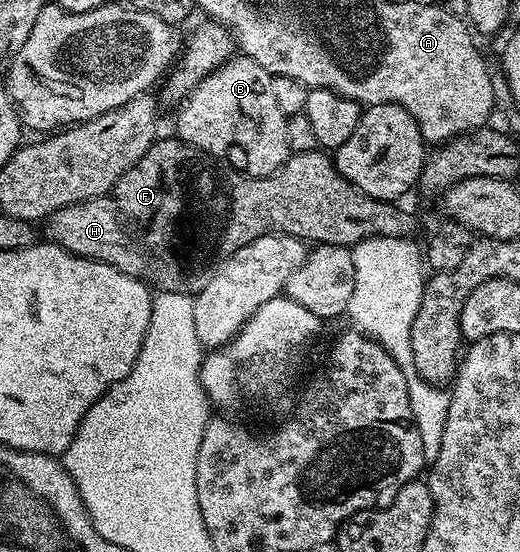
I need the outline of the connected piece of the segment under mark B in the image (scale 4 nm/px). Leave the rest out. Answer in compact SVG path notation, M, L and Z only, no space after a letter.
M243 54L214 70L194 89L191 96L179 105L175 135L186 144L192 144L212 157L226 160L246 176L271 176L279 173L288 161L292 147L288 141L288 117L278 106L278 98L272 85L273 75L258 62Z

